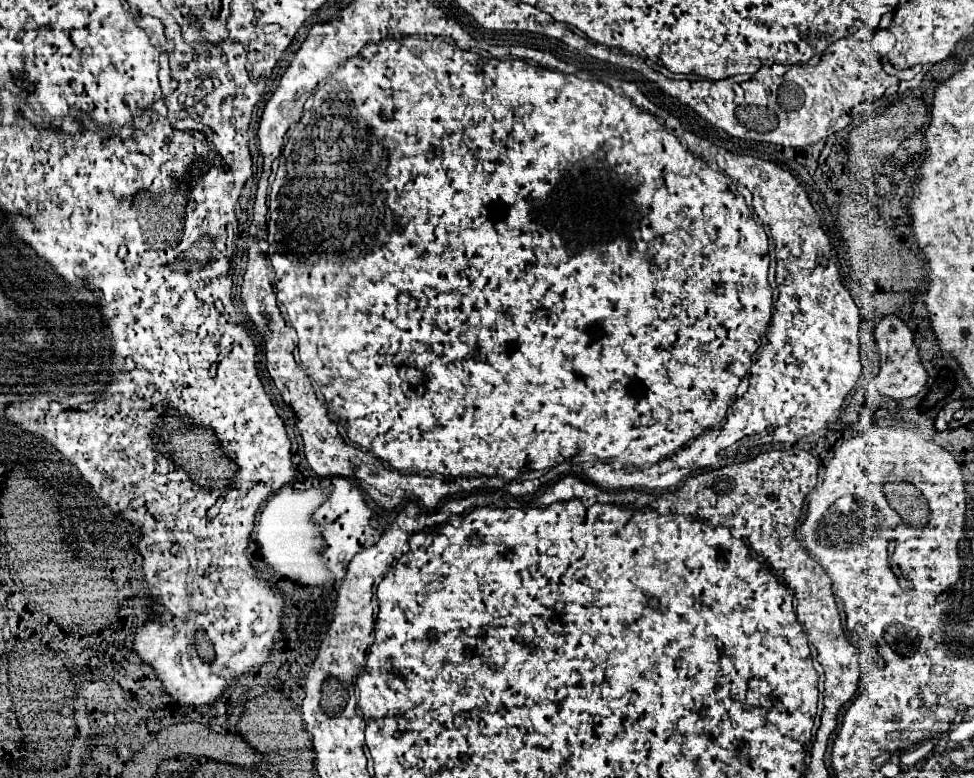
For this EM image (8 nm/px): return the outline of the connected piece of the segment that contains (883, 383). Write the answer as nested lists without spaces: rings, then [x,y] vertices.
[[[889,315],[879,321],[875,329],[875,341],[879,345],[879,357],[881,357],[881,369],[879,369],[879,375],[875,377],[877,393],[889,399],[907,399],[917,395],[927,381],[927,373],[921,365],[921,357],[919,357],[917,345],[913,343],[911,329],[901,319]]]

